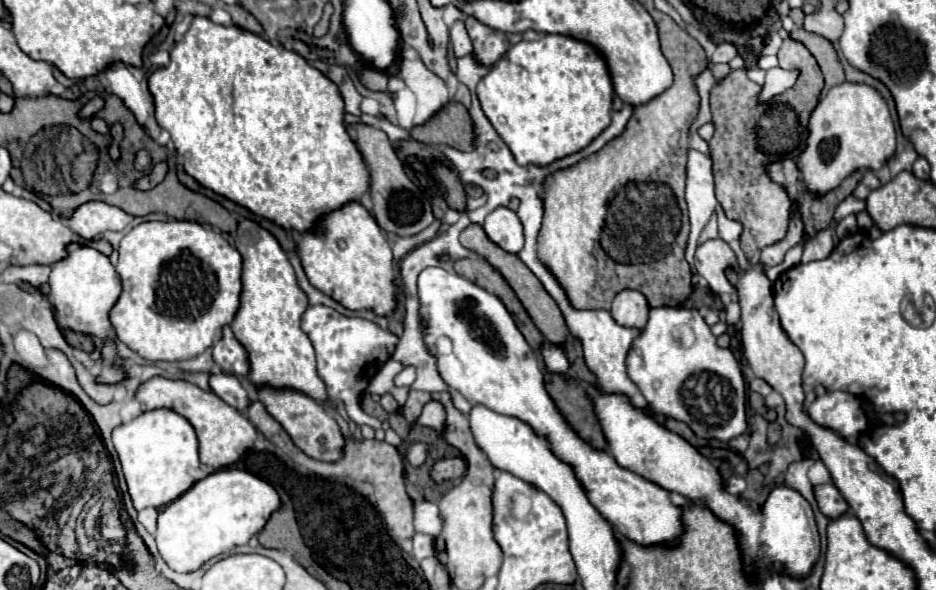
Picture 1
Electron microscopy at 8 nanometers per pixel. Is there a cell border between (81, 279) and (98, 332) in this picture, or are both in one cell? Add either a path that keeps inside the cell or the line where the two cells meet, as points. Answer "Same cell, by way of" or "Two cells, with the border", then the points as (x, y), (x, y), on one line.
Same cell, by way of (86, 306)

